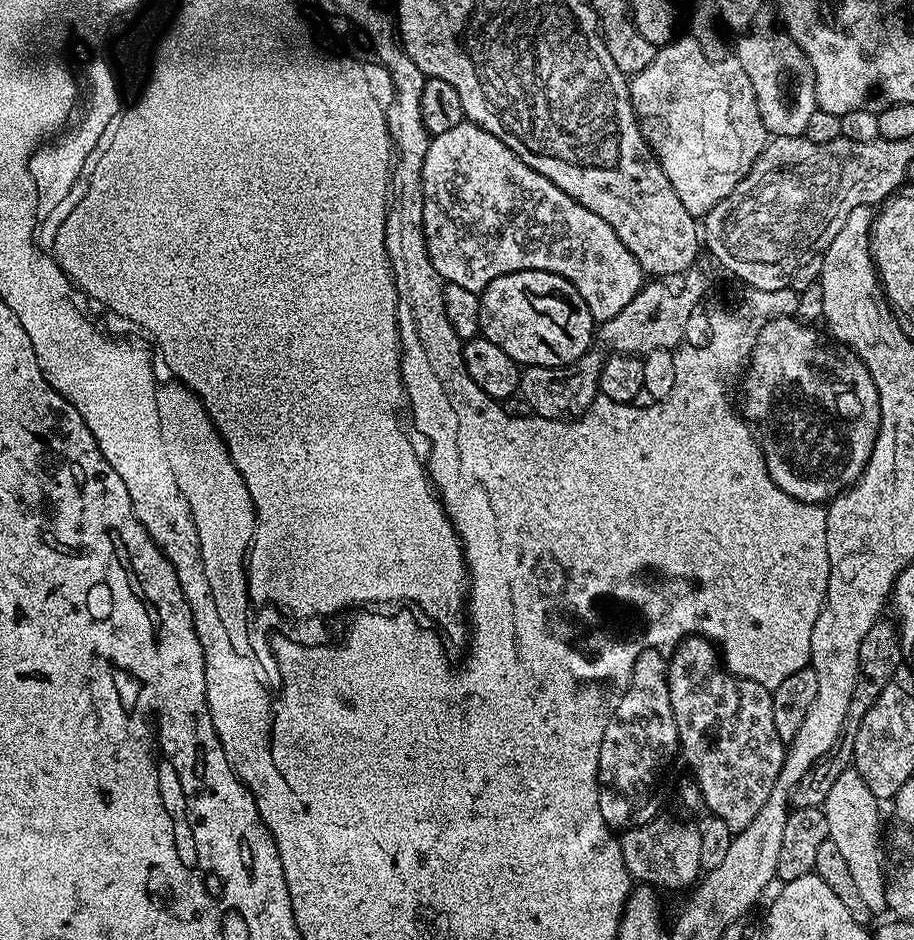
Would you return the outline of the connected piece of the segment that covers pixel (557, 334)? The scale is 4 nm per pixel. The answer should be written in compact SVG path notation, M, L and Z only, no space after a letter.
M542 270L502 274L502 278L494 278L494 282L487 284L479 297L479 335L506 350L516 364L564 370L567 364L575 365L593 347L590 306L586 306L576 287L558 274Z

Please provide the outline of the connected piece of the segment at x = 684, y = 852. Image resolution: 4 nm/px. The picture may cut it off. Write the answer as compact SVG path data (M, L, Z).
M657 815L655 819L644 823L640 827L630 827L619 837L624 865L633 881L639 882L641 885L651 886L656 890L661 890L660 888L688 887L688 889L691 889L702 876L700 867L702 862L702 838L698 834L698 828L695 823L687 824L684 820L671 820L670 817L664 815Z

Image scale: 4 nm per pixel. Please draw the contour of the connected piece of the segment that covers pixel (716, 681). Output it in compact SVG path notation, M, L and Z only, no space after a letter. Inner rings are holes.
M687 636L681 640L671 649L667 662L670 706L678 726L679 751L692 771L691 779L700 788L703 807L708 807L711 815L722 818L733 834L746 830L746 826L754 822L758 810L766 806L766 798L770 798L770 790L774 790L786 751L786 742L778 738L778 729L774 727L771 691L758 682L732 675L724 667L717 645L704 636Z

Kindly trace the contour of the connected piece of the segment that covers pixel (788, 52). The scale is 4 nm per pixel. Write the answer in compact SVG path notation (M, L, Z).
M753 27L743 33L734 44L734 58L742 62L750 86L754 86L754 98L758 102L758 114L773 137L803 136L810 114L816 112L816 79L806 54L787 31L776 28Z

